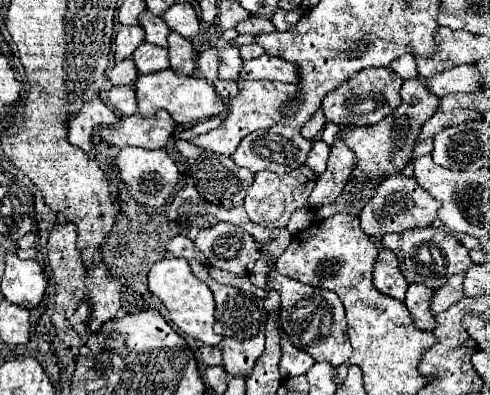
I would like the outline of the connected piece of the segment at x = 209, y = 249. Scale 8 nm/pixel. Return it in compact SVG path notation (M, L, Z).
M216 223L198 231L196 247L206 255L208 263L236 275L248 275L258 261L258 245L248 231L232 223Z

